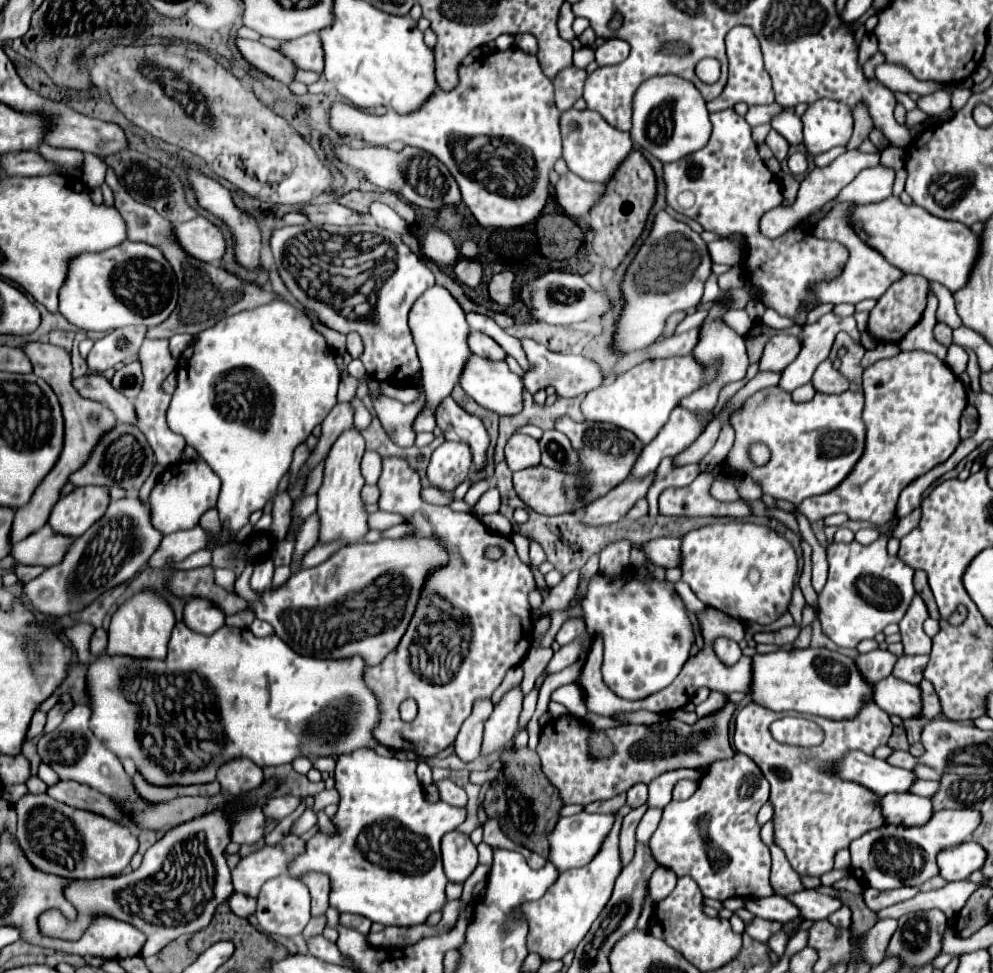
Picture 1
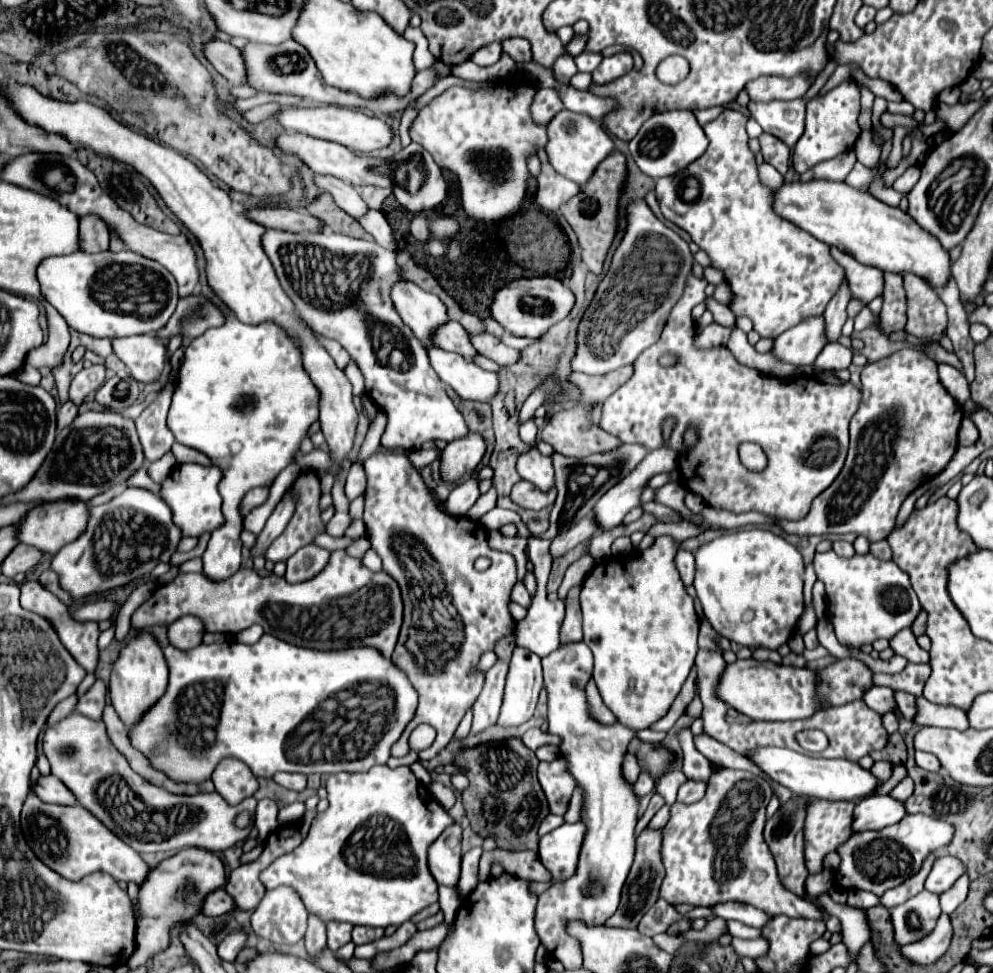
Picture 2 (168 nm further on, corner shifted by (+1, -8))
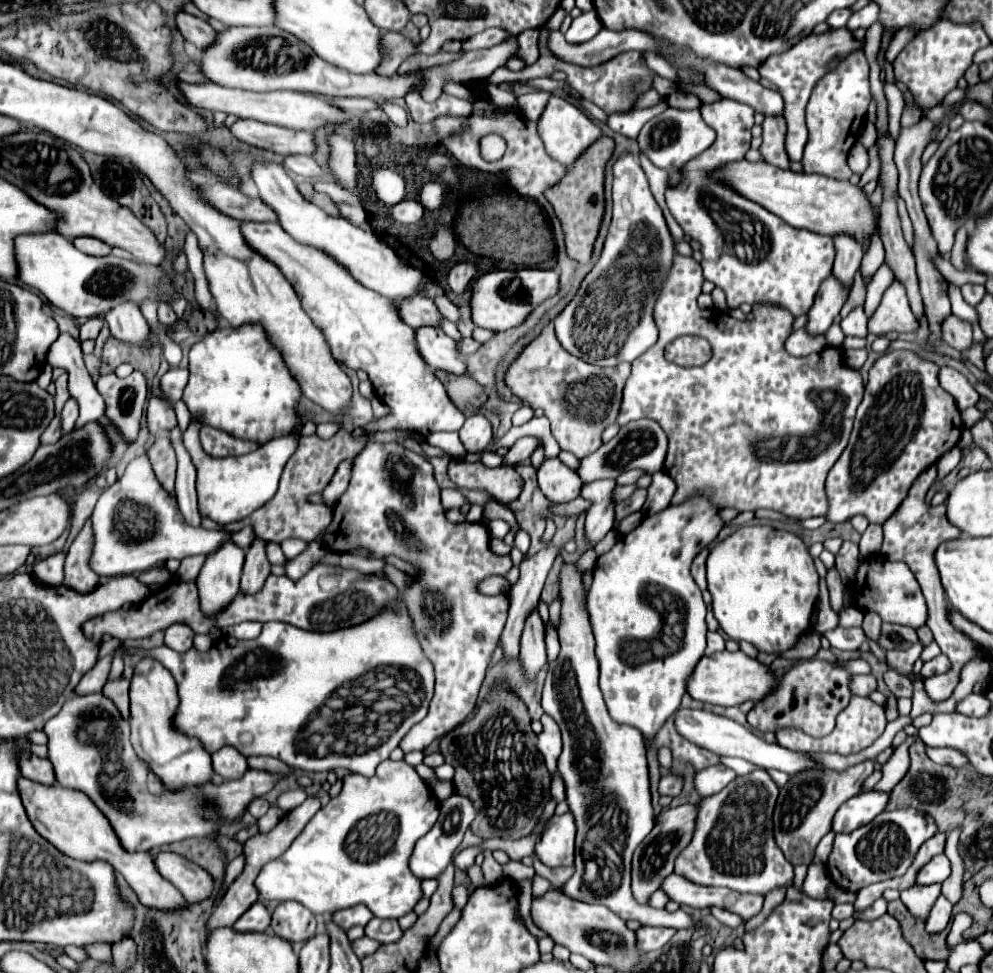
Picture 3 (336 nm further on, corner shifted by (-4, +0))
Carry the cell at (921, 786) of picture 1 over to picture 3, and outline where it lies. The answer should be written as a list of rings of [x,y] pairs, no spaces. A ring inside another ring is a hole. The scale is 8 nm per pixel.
[[[908,738],[902,746],[898,746],[892,754],[892,758],[884,764],[884,776],[882,780],[874,786],[874,790],[882,790],[882,792],[890,792],[896,782],[900,782],[900,778],[904,778],[904,774],[908,774],[908,766],[910,766],[910,756],[908,756],[908,746],[910,746],[912,738]]]

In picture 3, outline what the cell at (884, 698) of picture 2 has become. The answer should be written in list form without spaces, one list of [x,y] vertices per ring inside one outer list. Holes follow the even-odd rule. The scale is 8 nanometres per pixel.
[[[868,674],[868,676],[852,676],[852,684],[850,684],[852,694],[856,694],[856,696],[868,696],[876,688],[878,688],[878,684],[876,684],[876,678],[872,674]]]

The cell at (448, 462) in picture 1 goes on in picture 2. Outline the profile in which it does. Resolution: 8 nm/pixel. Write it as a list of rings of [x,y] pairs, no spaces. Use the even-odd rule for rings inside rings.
[[[469,432],[463,438],[449,442],[443,450],[441,474],[447,482],[473,472],[485,454],[485,440],[479,432]]]

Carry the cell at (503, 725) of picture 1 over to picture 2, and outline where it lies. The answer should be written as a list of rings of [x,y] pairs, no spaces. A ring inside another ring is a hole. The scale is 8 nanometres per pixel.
[[[515,648],[497,724],[517,726],[527,722],[533,716],[541,688],[541,658],[527,648]]]

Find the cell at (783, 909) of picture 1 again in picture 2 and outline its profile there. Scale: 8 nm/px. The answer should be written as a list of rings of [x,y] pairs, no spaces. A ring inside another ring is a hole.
[[[723,902],[723,904],[713,904],[709,908],[715,916],[719,916],[723,920],[739,920],[753,928],[763,928],[769,918],[761,910],[755,910],[753,906],[747,906],[743,902]]]

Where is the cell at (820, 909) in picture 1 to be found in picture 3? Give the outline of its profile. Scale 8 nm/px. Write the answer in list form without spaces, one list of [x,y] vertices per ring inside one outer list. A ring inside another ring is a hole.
[[[754,770],[746,776],[736,776],[722,792],[702,798],[696,804],[698,806],[696,832],[692,834],[692,842],[678,854],[674,874],[680,874],[682,878],[688,878],[690,882],[702,886],[724,886],[734,892],[748,892],[760,896],[766,896],[770,890],[776,888],[790,888],[794,874],[790,862],[776,846],[772,834],[772,810],[776,798],[778,798],[778,786],[766,770]]]

